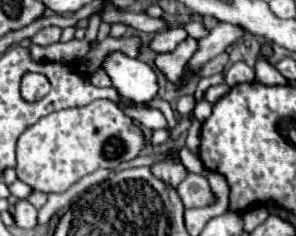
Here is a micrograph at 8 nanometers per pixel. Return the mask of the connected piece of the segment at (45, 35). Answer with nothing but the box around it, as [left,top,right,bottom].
[32,27,62,45]

